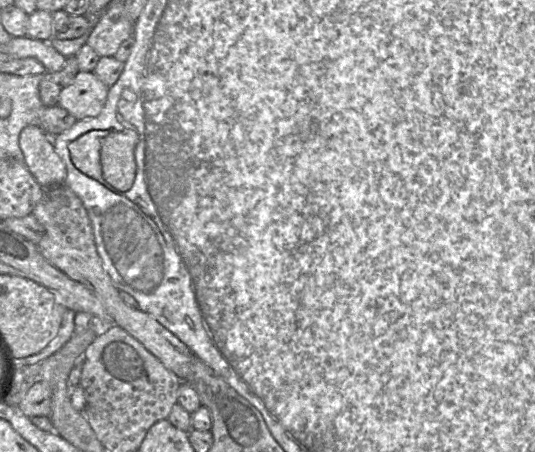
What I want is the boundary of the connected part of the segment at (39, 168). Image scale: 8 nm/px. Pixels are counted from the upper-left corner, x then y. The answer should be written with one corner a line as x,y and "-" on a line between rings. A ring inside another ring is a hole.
28,125
20,133
19,146
29,171
45,188
65,184
67,170
55,152
52,137
40,126

